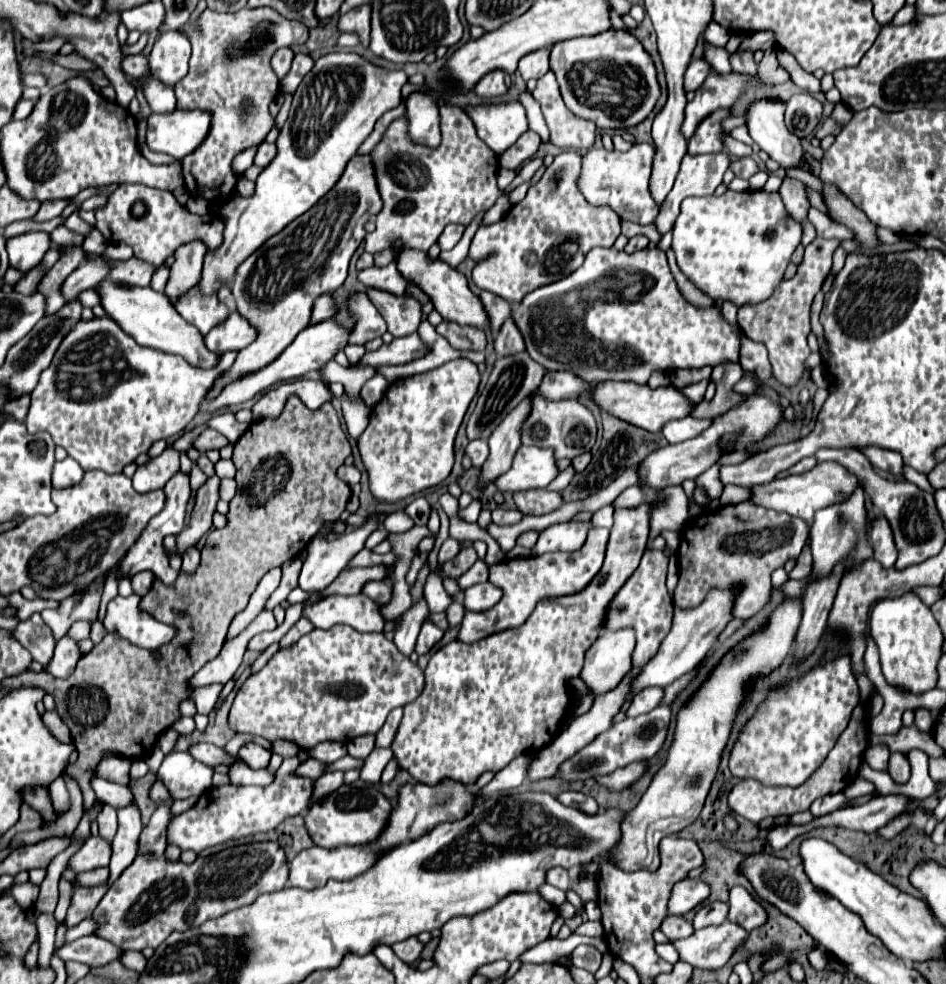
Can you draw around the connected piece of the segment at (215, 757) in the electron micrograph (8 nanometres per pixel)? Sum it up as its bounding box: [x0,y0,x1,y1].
[189,744,239,766]

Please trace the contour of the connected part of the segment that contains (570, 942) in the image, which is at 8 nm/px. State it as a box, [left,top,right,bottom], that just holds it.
[519,934,607,962]

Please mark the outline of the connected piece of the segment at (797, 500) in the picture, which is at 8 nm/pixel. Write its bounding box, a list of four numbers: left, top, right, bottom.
[751,462,863,524]

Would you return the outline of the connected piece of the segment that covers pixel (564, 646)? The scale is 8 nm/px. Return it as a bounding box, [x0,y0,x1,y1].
[391,504,649,786]

